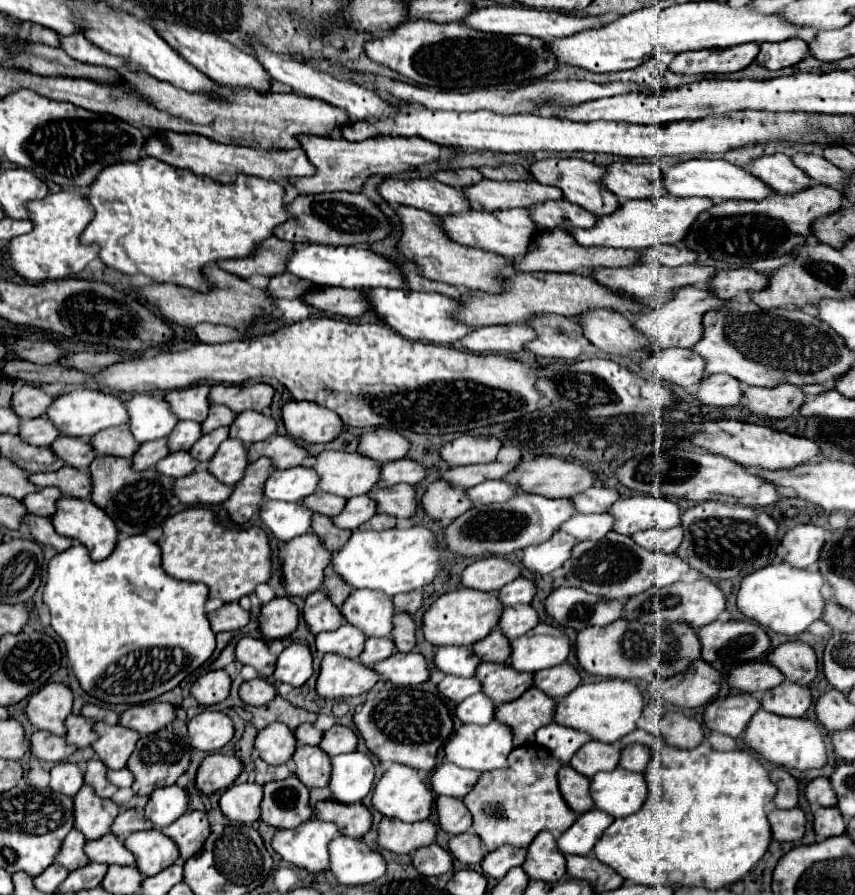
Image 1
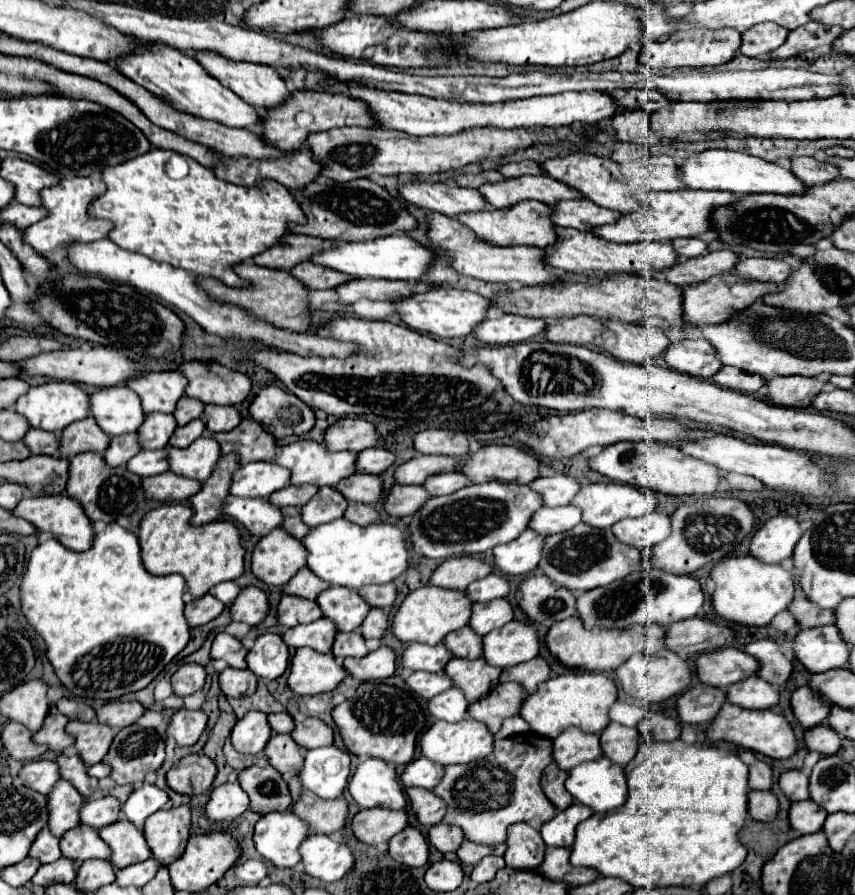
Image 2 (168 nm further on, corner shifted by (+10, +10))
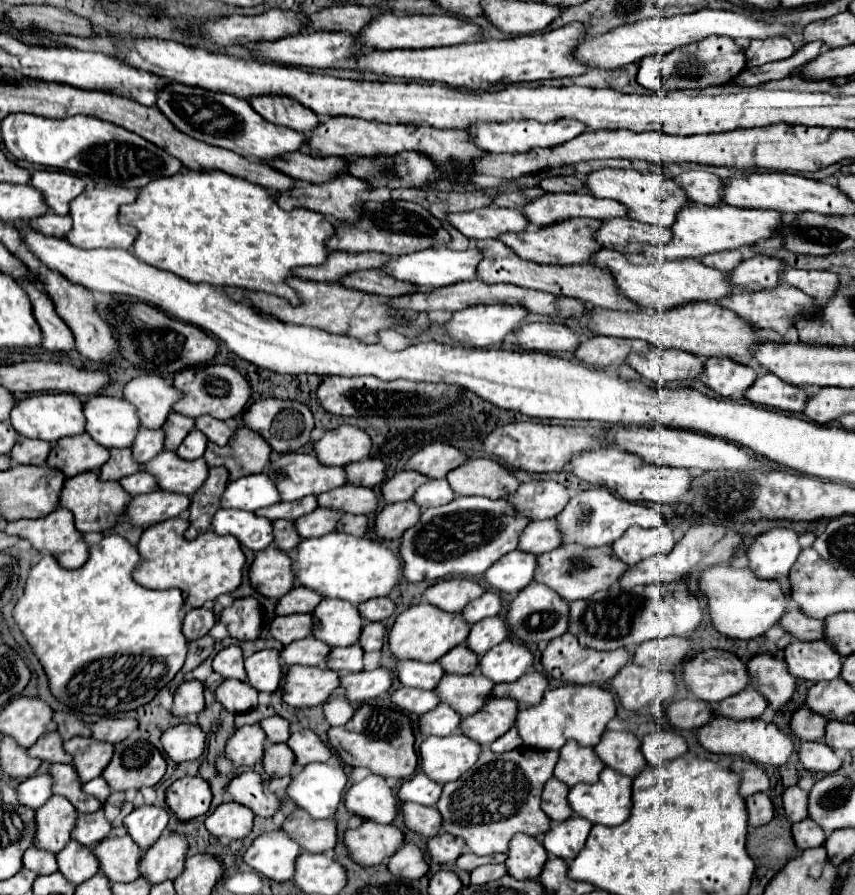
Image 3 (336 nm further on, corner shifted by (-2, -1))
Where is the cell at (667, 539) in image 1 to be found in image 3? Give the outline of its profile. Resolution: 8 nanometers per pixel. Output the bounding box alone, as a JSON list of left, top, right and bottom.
[612,525,674,565]

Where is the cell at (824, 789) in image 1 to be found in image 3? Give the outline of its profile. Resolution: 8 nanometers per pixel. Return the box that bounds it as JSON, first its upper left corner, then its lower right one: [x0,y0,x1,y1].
[782,787,808,823]

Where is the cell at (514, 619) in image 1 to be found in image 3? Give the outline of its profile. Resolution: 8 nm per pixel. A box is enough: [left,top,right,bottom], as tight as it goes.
[466,617,508,655]

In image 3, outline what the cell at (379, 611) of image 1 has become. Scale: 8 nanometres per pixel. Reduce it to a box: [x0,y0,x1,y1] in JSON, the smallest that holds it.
[312,599,362,647]

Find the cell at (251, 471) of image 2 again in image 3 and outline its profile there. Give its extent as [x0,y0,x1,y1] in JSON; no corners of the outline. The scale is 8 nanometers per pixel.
[220,472,278,511]

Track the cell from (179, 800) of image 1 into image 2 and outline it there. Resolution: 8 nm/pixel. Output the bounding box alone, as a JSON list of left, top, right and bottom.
[122,782,168,828]

